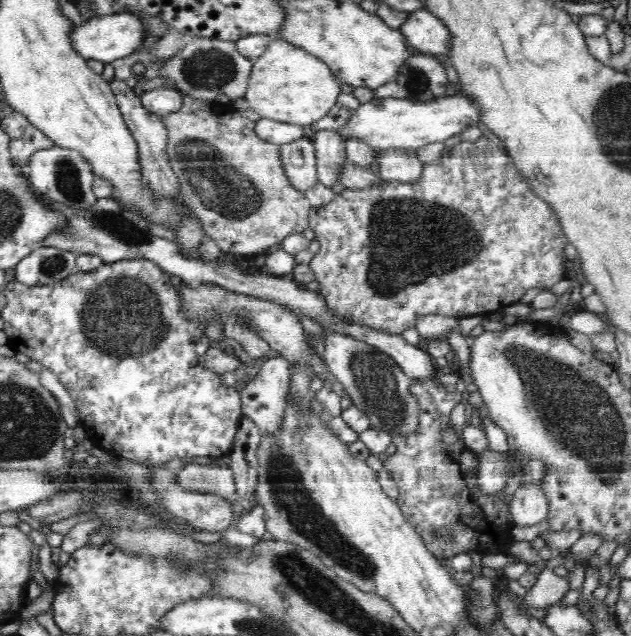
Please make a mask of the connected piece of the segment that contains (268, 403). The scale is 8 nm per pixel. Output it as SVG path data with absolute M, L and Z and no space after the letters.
M281 355L266 359L260 364L258 374L240 391L242 415L253 419L261 434L273 434L280 428L280 420L284 415L284 401L287 398L287 388L290 388L291 363Z

